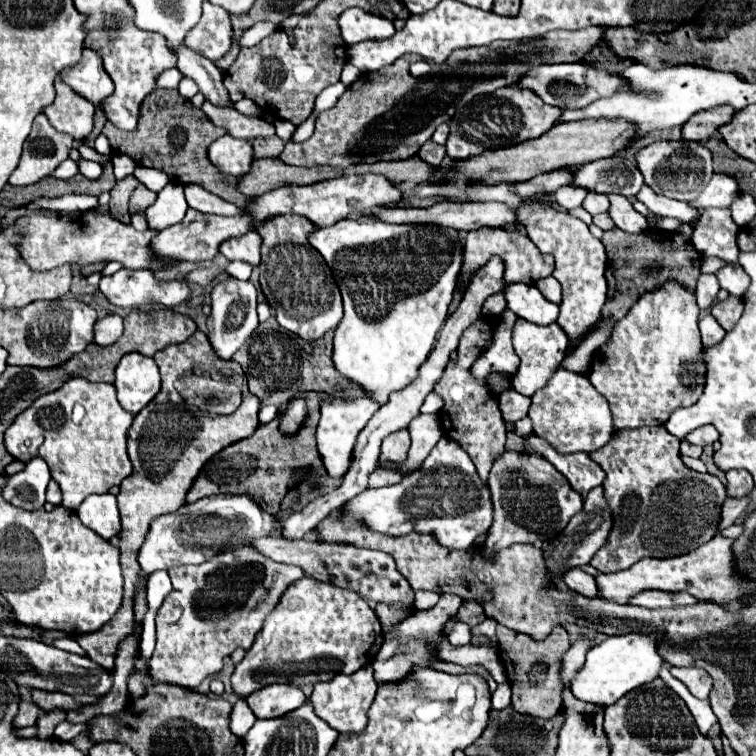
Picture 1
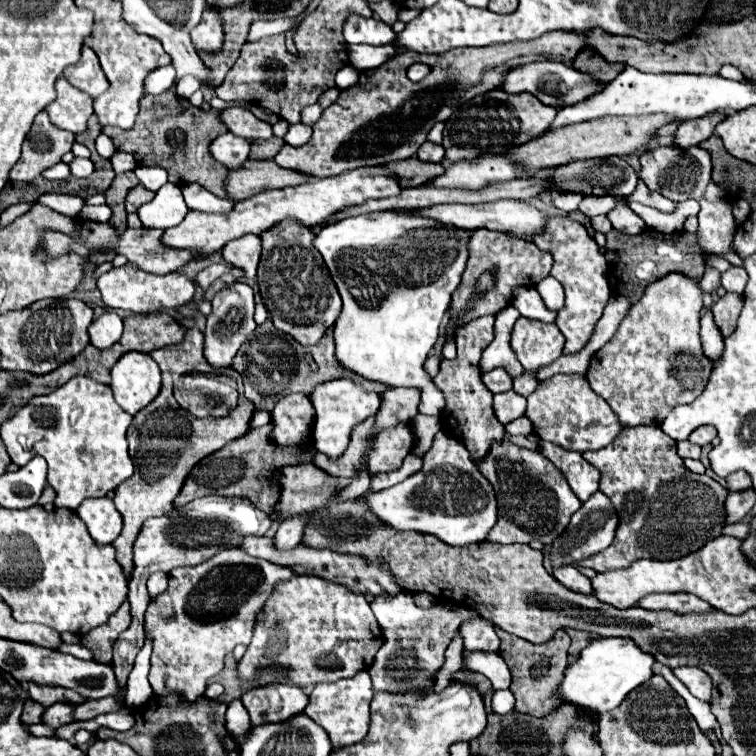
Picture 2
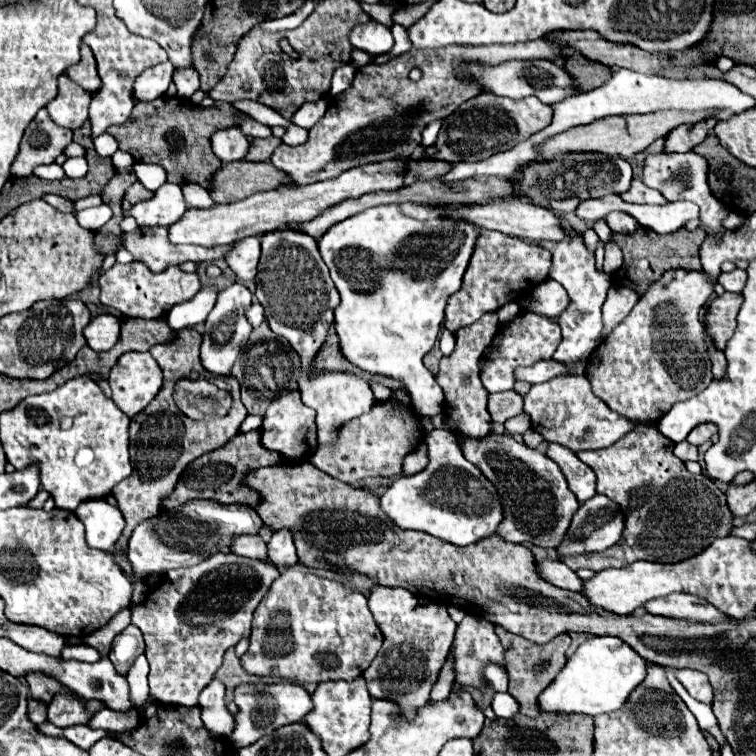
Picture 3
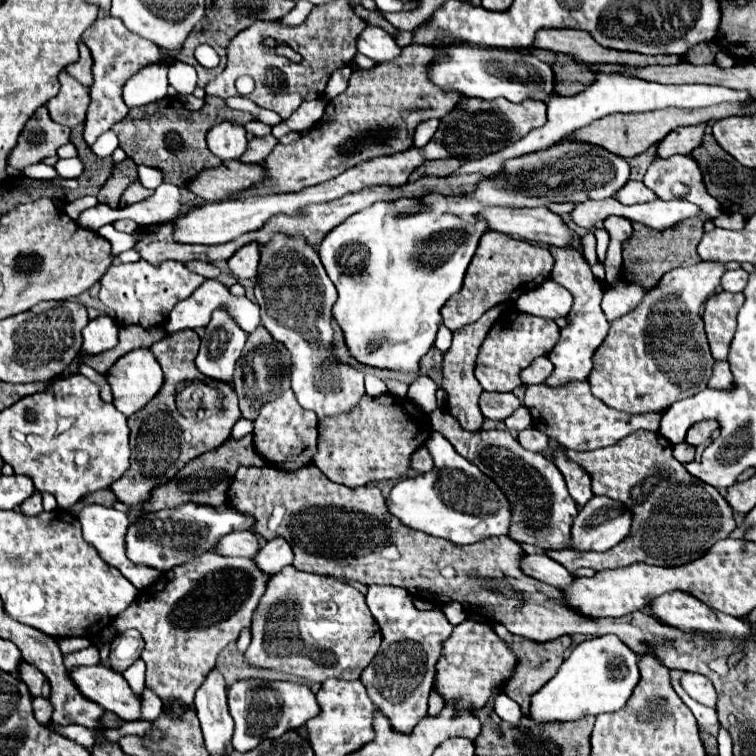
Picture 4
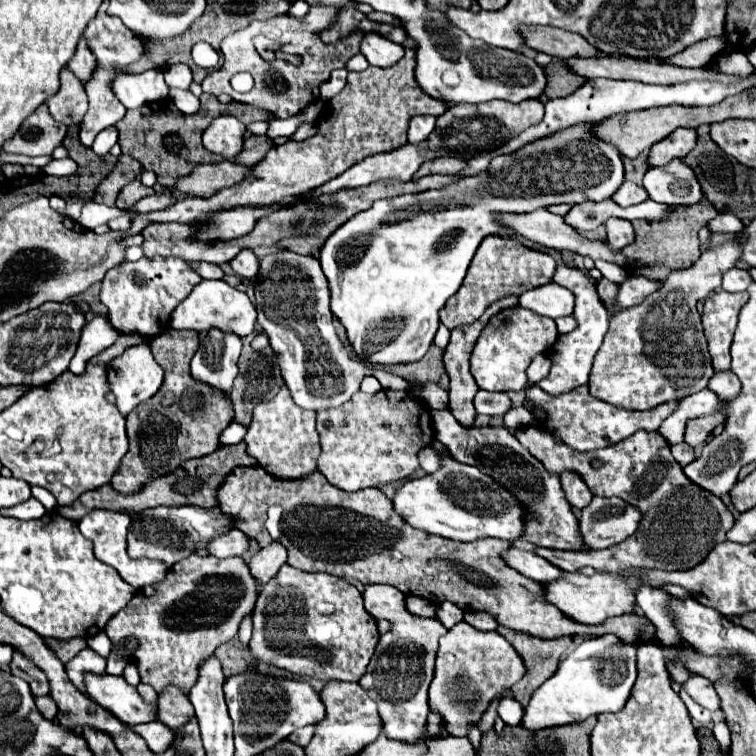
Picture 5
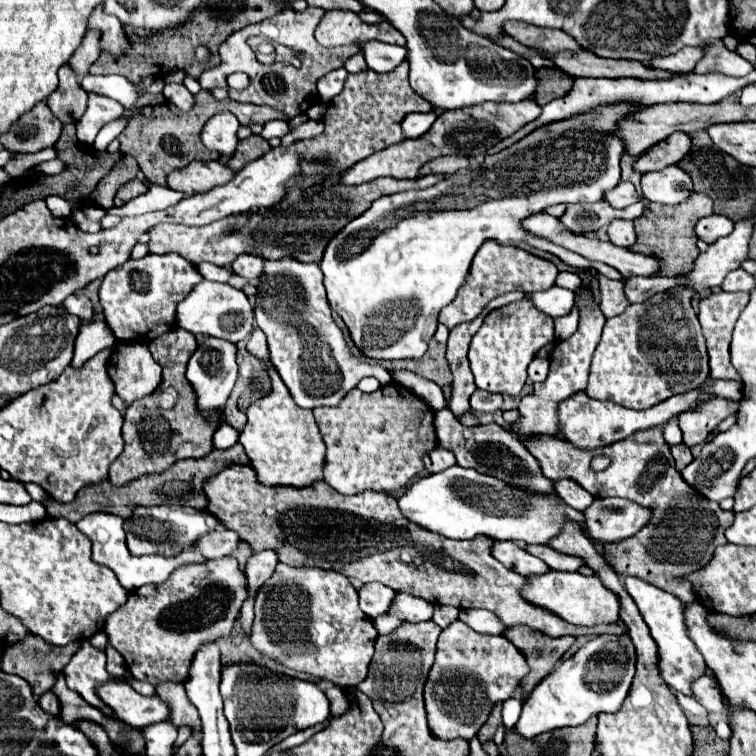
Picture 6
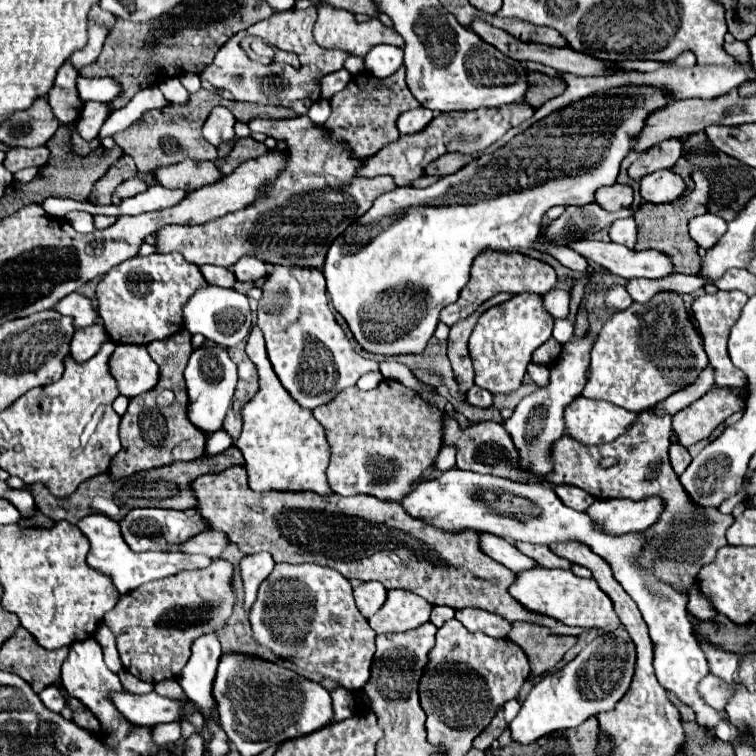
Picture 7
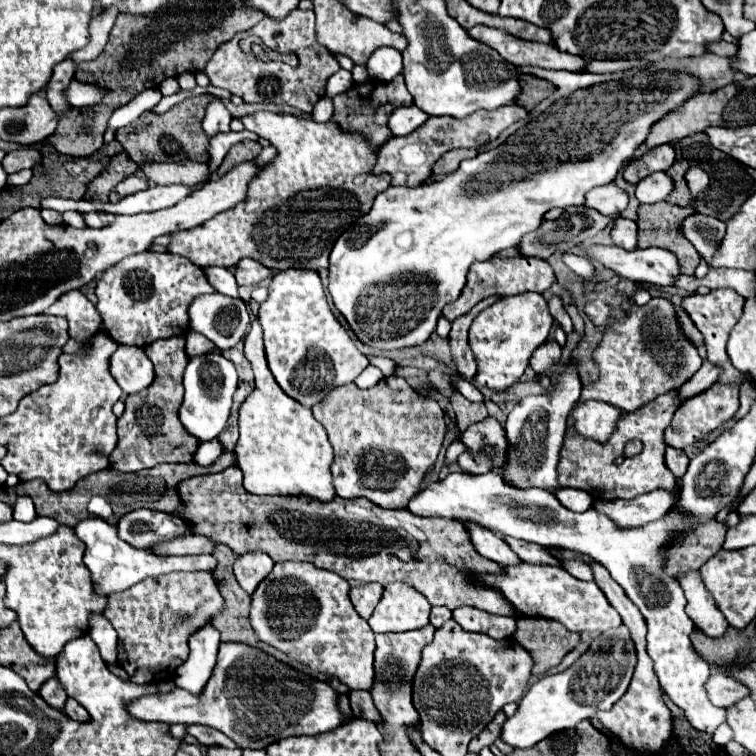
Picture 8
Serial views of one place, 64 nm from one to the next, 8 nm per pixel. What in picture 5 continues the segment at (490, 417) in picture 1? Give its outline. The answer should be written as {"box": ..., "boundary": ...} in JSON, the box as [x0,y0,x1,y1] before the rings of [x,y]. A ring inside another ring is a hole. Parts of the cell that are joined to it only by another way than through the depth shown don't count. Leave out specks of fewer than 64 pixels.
{"box":[444,296,518,426],"boundary":[[[506,296],[506,298],[500,298],[496,302],[492,302],[484,314],[476,320],[476,324],[468,324],[468,326],[460,326],[456,330],[452,330],[452,336],[450,336],[450,342],[446,346],[446,352],[444,352],[444,364],[446,364],[446,370],[448,370],[448,378],[450,378],[450,412],[454,414],[454,418],[462,424],[462,426],[472,426],[474,422],[474,416],[476,416],[476,410],[474,410],[474,404],[472,404],[472,398],[474,394],[478,392],[478,384],[474,382],[474,376],[470,374],[470,354],[472,354],[472,348],[476,344],[476,338],[480,336],[480,330],[488,324],[488,318],[494,316],[496,312],[504,310],[504,308],[510,308],[510,306],[516,306],[518,304],[518,296]]]}

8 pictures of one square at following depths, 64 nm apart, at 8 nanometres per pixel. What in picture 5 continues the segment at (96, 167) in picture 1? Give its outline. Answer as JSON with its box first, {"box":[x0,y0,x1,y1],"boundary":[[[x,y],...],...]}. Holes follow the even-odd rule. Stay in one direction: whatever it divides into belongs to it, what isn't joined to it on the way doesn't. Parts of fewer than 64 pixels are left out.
{"box":[40,158,76,176],"boundary":[[[70,158],[64,160],[50,160],[46,166],[40,168],[44,174],[50,176],[72,176],[76,172],[76,162]]]}

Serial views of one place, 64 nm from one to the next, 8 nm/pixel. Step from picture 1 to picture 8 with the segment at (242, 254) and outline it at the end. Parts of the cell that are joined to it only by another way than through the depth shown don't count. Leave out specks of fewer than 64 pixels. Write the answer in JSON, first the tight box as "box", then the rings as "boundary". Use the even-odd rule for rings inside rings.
{"box":[234,258,272,286],"boundary":[[[244,258],[244,260],[240,260],[240,264],[236,266],[234,276],[236,276],[236,282],[238,282],[240,286],[244,286],[244,284],[250,286],[250,284],[258,284],[258,282],[266,280],[268,276],[272,276],[272,272],[270,272],[266,266],[262,266],[260,262],[250,260],[250,258]]]}

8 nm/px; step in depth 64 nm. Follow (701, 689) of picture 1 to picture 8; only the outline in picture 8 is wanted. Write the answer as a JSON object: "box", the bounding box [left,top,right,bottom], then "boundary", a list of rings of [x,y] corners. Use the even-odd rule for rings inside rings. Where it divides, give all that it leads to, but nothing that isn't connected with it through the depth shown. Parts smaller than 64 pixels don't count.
{"box":[706,672,750,708],"boundary":[[[714,672],[710,680],[706,682],[706,692],[708,698],[714,706],[730,708],[744,696],[750,696],[750,688],[746,684],[740,684],[736,678],[728,676],[728,672]]]}

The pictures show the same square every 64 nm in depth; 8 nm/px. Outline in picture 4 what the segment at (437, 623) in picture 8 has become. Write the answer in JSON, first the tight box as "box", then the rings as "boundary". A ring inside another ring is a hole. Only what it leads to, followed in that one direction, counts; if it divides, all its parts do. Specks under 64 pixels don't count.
{"box":[442,602,466,626],"boundary":[[[448,602],[448,604],[444,604],[444,606],[442,606],[442,612],[444,612],[446,620],[448,620],[450,624],[454,624],[454,626],[458,626],[460,622],[466,620],[466,612],[464,612],[464,608],[462,608],[460,604],[456,604],[456,602]]]}

